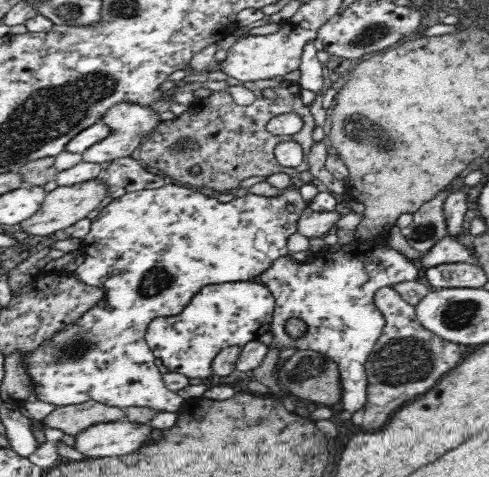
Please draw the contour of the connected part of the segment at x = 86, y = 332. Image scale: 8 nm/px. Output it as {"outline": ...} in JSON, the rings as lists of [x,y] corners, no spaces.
{"outline":[[[165,184],[160,188],[152,190],[137,190],[131,193],[124,193],[100,209],[98,216],[91,220],[90,230],[83,236],[83,243],[80,250],[84,254],[84,262],[75,270],[78,273],[78,280],[90,286],[104,289],[106,296],[98,302],[92,310],[82,314],[78,322],[62,330],[58,336],[54,336],[49,342],[44,342],[38,350],[26,356],[26,364],[31,374],[30,379],[37,390],[38,400],[52,402],[58,407],[66,405],[82,404],[86,401],[96,401],[106,406],[118,408],[128,408],[128,406],[138,406],[138,408],[151,408],[156,412],[176,412],[183,404],[183,399],[174,391],[166,388],[163,382],[163,375],[154,363],[155,356],[145,341],[147,326],[158,317],[171,317],[180,314],[189,305],[190,299],[203,286],[221,285],[223,282],[246,282],[254,280],[263,270],[269,267],[272,261],[276,261],[282,255],[288,254],[288,240],[298,232],[298,220],[307,208],[304,197],[300,193],[300,187],[284,187],[279,189],[276,196],[258,196],[257,194],[247,193],[245,196],[237,197],[228,203],[220,203],[218,199],[208,197],[206,192],[194,192],[193,189],[179,187],[174,184]]]}

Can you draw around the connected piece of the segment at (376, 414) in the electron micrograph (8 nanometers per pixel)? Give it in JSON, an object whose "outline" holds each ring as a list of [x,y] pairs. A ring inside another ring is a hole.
{"outline":[[[382,287],[374,295],[375,305],[384,315],[385,325],[366,362],[367,400],[362,426],[376,430],[386,424],[392,412],[408,400],[422,396],[465,356],[458,343],[444,340],[426,329],[416,314],[415,306],[406,303],[394,287]]]}

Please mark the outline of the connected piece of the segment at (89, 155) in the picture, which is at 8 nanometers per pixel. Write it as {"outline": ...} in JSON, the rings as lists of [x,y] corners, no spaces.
{"outline":[[[122,101],[112,105],[99,118],[101,124],[108,127],[109,133],[92,146],[89,146],[81,155],[84,162],[107,165],[118,158],[128,158],[136,148],[140,148],[142,140],[149,137],[156,126],[163,120],[160,112],[152,105],[139,105],[130,101]]]}

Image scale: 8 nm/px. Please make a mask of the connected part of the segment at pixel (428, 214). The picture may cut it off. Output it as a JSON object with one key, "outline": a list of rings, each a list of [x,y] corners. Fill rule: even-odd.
{"outline":[[[447,188],[438,192],[430,202],[412,213],[412,222],[401,230],[410,245],[422,253],[428,252],[448,234],[443,202],[450,193]]]}

